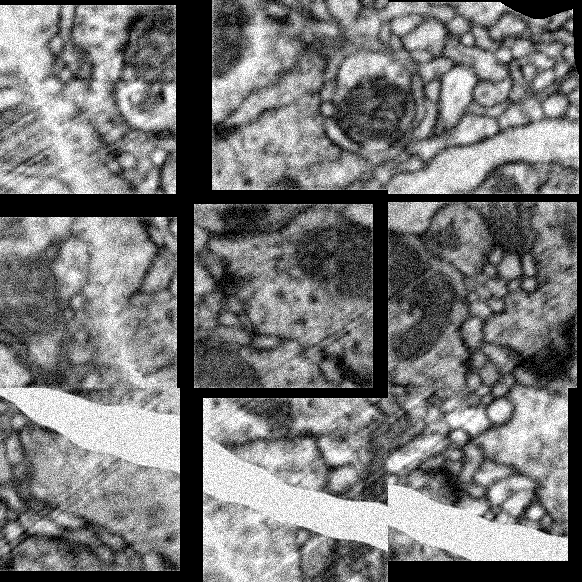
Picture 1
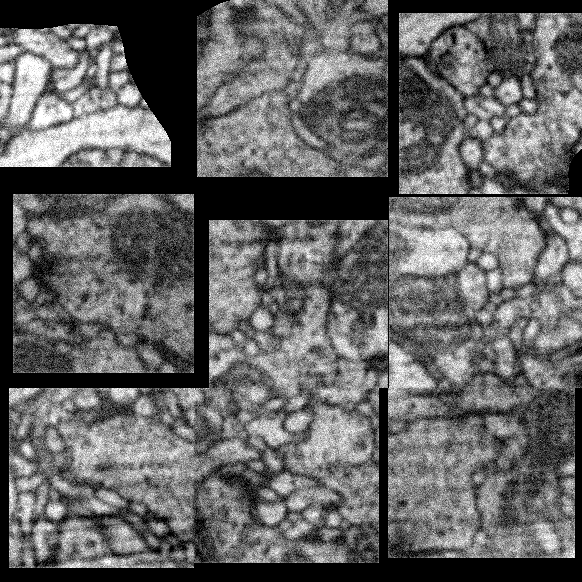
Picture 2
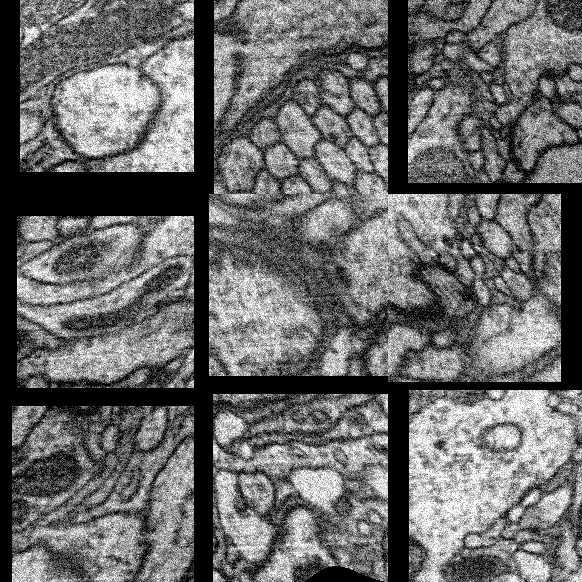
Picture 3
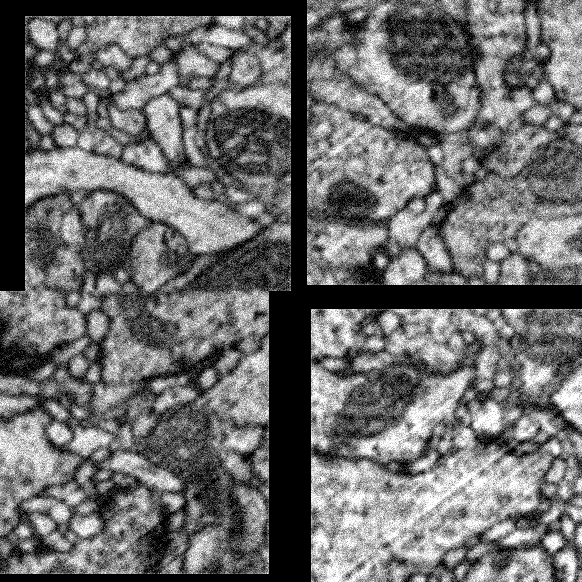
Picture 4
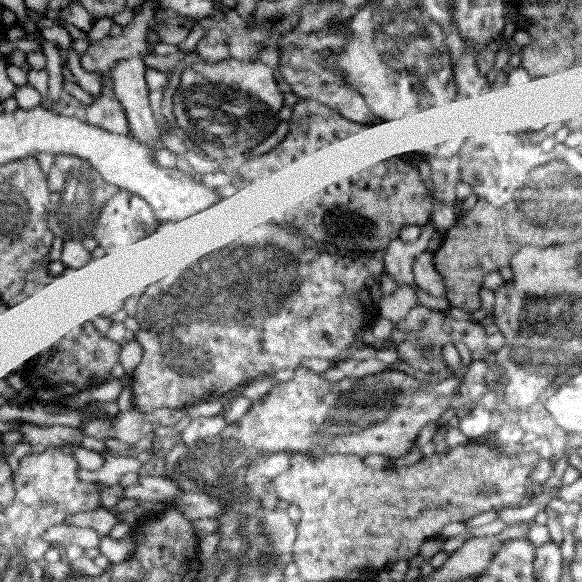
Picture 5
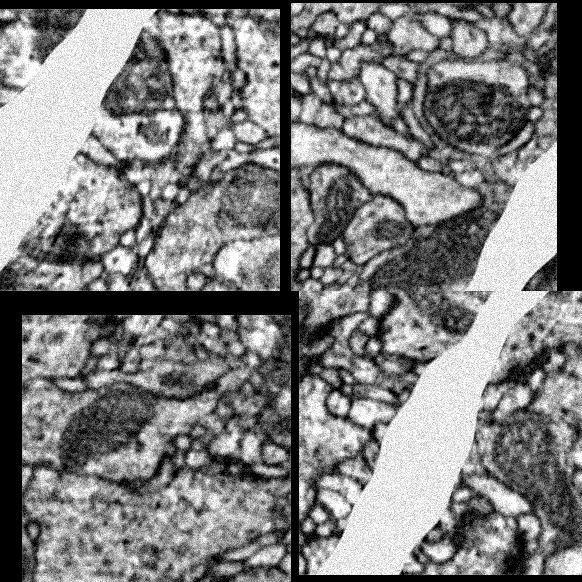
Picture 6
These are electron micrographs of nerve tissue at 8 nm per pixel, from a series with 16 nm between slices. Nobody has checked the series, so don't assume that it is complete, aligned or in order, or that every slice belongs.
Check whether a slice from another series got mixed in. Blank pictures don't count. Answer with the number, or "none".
3

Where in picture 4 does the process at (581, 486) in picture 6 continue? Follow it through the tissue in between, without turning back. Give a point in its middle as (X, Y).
(240, 467)

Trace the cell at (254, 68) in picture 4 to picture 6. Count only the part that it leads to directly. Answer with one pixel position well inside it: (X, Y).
(470, 40)

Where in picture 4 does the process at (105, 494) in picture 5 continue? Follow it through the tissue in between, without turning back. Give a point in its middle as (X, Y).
(85, 477)

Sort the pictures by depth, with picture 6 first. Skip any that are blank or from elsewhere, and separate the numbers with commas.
6, 1, 4, 2, 5

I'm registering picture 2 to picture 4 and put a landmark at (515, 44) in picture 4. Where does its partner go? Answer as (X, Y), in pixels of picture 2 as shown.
(290, 271)

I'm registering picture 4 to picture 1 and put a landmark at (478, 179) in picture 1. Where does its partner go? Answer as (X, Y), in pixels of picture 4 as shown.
(142, 206)

